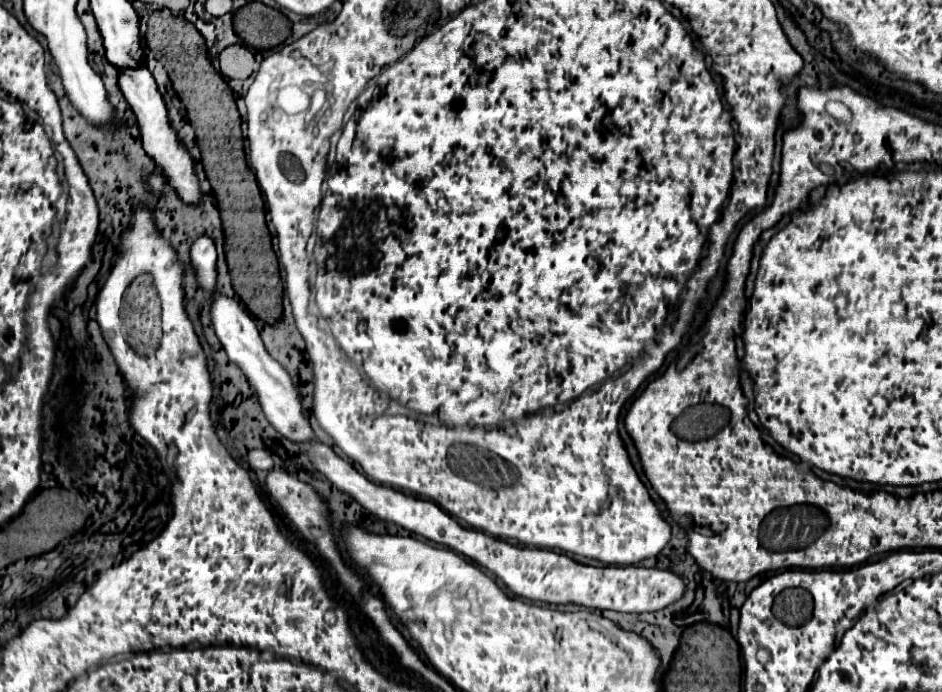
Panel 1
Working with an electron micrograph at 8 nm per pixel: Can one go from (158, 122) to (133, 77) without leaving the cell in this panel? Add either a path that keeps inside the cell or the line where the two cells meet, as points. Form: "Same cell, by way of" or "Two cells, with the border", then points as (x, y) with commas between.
Same cell, by way of (145, 96)

